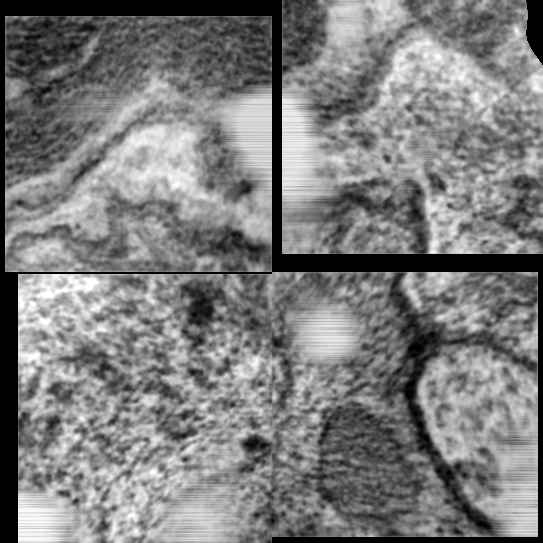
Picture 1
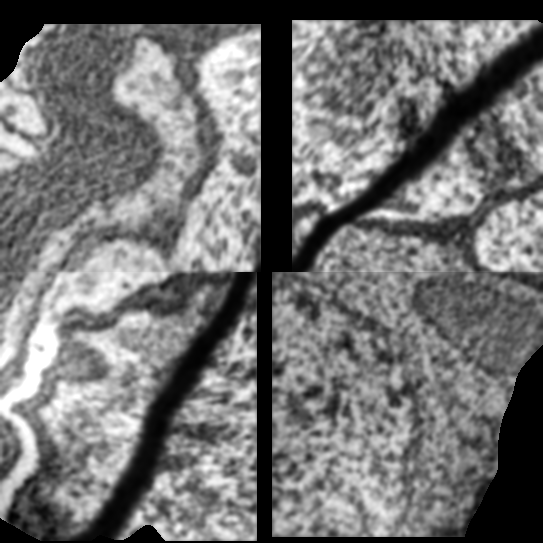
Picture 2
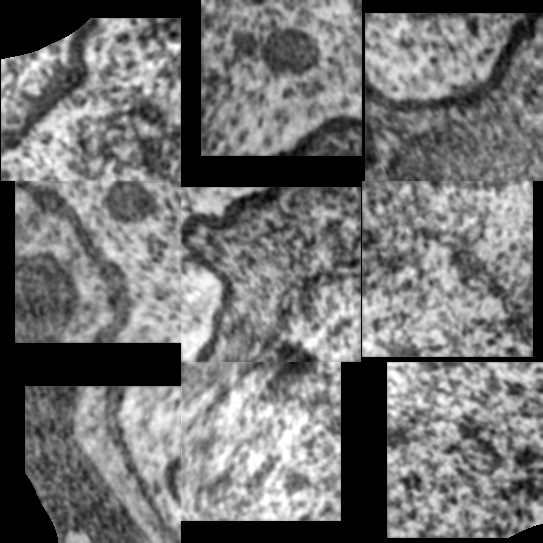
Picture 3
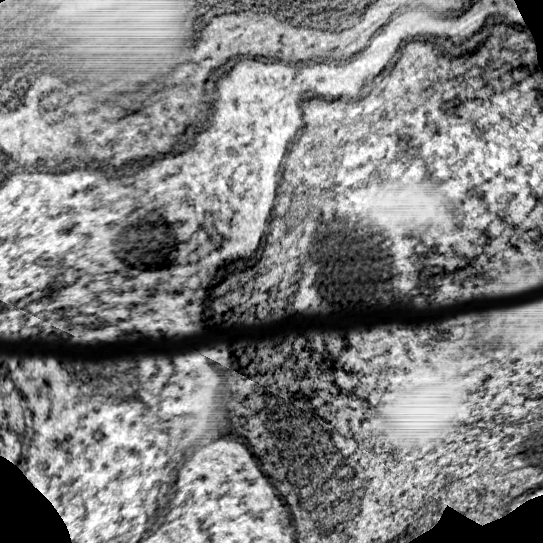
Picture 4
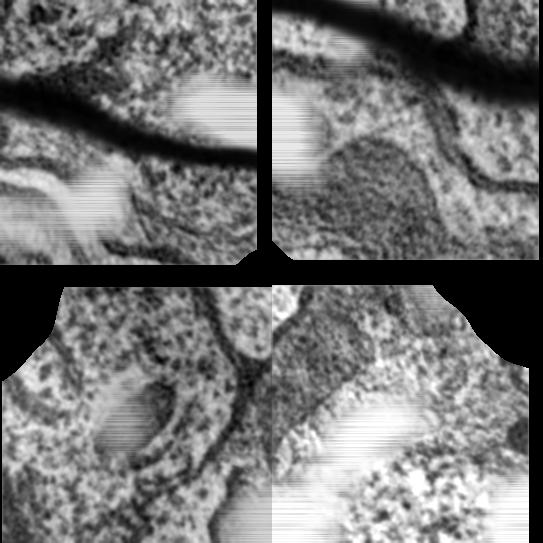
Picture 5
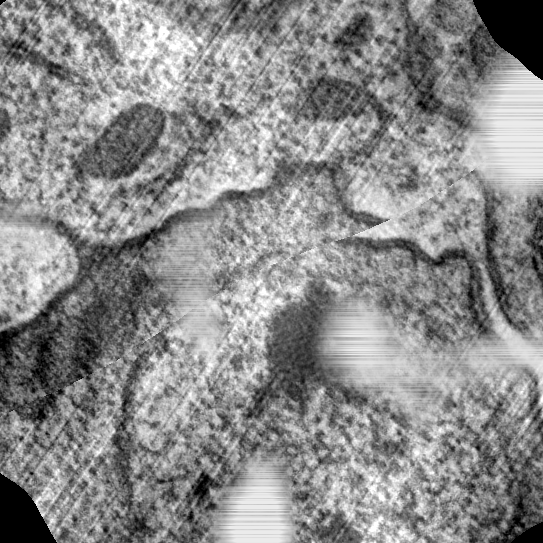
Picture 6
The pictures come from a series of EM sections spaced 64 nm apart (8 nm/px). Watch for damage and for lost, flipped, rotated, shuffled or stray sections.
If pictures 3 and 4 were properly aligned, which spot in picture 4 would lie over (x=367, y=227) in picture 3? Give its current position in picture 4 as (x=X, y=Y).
(x=301, y=365)

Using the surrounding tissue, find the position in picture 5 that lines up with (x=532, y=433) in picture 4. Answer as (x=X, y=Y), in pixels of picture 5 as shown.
(x=517, y=451)

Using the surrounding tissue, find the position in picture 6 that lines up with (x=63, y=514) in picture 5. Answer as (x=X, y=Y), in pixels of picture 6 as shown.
(x=185, y=47)

